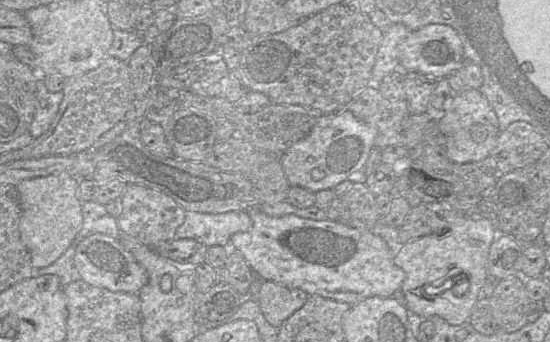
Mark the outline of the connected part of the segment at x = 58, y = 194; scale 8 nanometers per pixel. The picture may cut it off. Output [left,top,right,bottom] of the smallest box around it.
[16,173,82,268]

